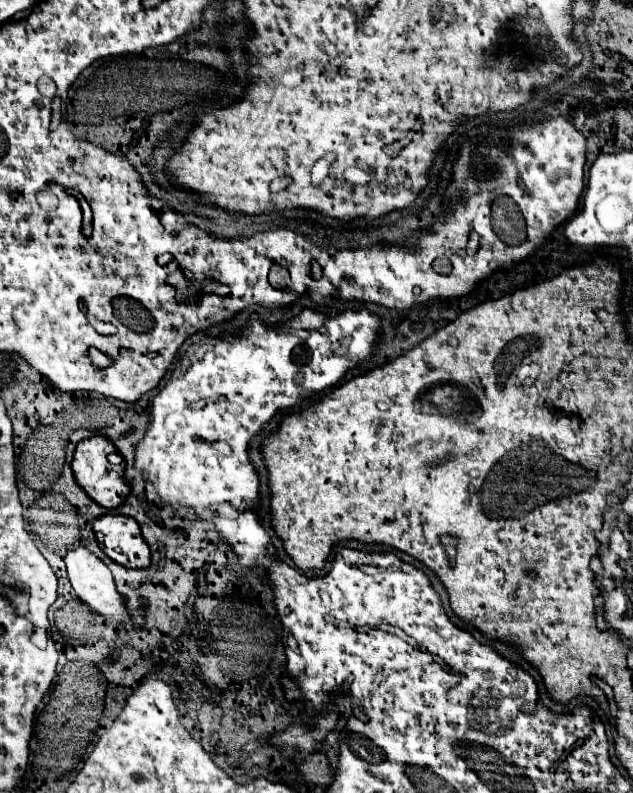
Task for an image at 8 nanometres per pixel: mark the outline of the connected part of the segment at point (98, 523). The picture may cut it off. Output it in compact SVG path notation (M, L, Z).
M100 515L94 519L94 535L96 541L100 545L100 549L118 565L124 567L132 567L132 569L142 569L150 565L150 549L148 543L144 541L142 533L140 533L140 525L132 519L132 517L124 517L124 515Z

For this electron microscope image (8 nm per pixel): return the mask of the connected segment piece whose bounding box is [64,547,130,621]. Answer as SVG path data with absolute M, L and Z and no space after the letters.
M78 547L78 549L70 551L64 557L64 561L66 561L66 569L68 569L68 579L72 583L72 589L80 597L80 601L84 601L92 611L96 611L96 613L100 613L104 617L110 617L110 619L116 619L116 621L130 619L128 609L124 605L124 599L116 591L116 585L114 585L110 569L92 551L88 551L86 547Z

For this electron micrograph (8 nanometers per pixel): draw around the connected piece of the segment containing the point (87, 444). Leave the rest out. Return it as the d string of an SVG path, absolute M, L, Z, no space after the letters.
M96 435L90 439L84 439L76 445L74 451L74 461L72 461L72 471L74 477L78 481L78 485L88 493L90 499L94 499L98 505L106 507L106 509L116 509L126 495L130 493L130 485L124 481L124 467L122 465L110 465L108 463L108 453L114 453L116 447L112 445L110 439Z

